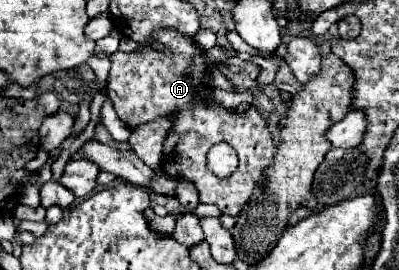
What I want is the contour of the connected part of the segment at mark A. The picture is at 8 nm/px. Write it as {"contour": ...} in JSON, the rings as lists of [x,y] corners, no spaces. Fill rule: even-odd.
{"contour":[[[158,28],[152,32],[152,40],[166,44],[166,52],[158,52],[152,46],[152,42],[148,42],[138,44],[134,52],[118,50],[110,56],[112,68],[106,88],[108,96],[112,98],[114,110],[130,130],[134,130],[140,124],[152,122],[158,116],[170,118],[172,128],[164,140],[162,156],[164,174],[168,174],[174,180],[186,180],[196,184],[200,192],[200,202],[216,204],[222,214],[238,216],[244,204],[250,200],[252,192],[264,180],[264,170],[274,164],[276,142],[268,128],[268,116],[254,106],[240,114],[208,100],[210,84],[206,80],[206,74],[212,70],[228,74],[228,66],[208,66],[206,52],[196,44],[192,36],[180,34],[174,28]],[[218,142],[228,142],[240,158],[236,172],[228,178],[214,176],[206,166],[206,154]]]}

